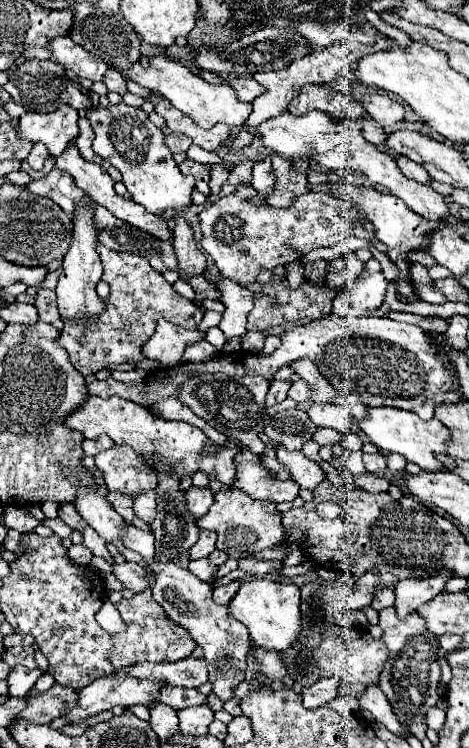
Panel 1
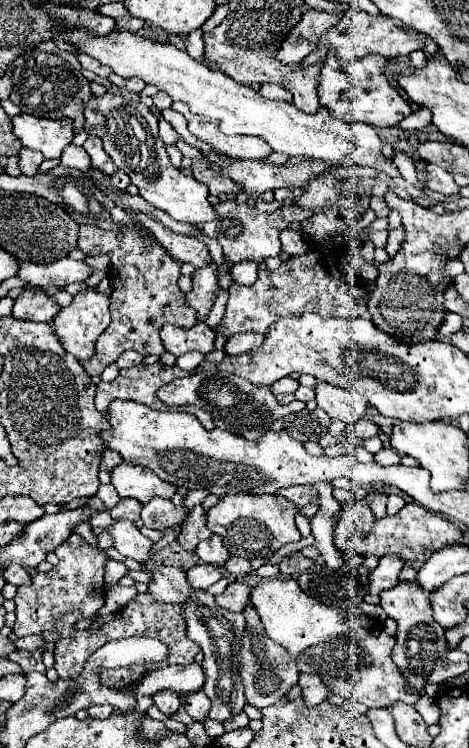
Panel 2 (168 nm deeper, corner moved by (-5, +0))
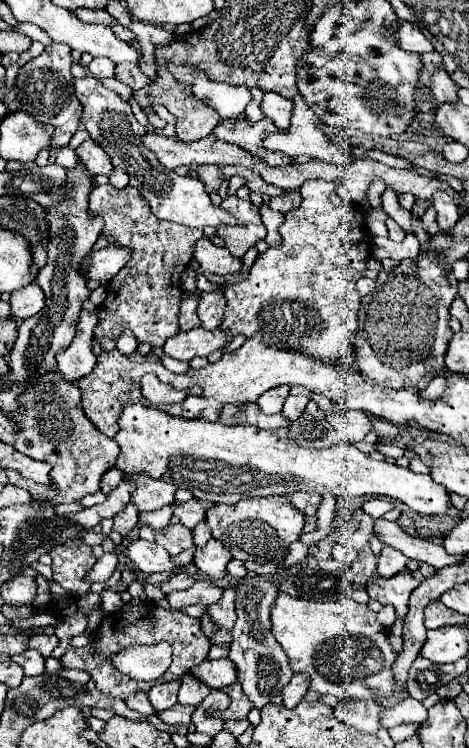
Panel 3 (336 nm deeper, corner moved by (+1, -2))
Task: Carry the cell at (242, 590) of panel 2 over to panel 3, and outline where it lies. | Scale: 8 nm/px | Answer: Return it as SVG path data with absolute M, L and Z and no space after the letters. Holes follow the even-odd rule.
M226 588L222 598L214 604L214 606L208 606L208 614L210 618L224 630L232 630L234 622L236 622L236 608L234 608L234 588Z

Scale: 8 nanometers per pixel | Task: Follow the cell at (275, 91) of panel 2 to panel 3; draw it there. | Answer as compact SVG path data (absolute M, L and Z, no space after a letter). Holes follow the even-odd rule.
M266 92L264 100L262 100L262 112L272 118L276 122L278 128L286 130L286 126L290 126L290 118L292 118L292 102L282 98L280 94L274 92Z

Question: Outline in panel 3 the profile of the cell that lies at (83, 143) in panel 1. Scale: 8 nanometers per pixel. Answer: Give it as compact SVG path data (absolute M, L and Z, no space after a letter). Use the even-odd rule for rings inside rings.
M86 140L76 148L78 158L86 164L86 168L90 170L90 174L110 174L112 172L112 162L110 156L104 152L104 148L100 144L96 144L94 140Z

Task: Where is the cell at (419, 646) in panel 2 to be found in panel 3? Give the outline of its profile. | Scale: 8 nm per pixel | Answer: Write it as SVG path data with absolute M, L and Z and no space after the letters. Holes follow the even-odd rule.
M404 570L404 572L396 574L394 578L376 578L376 580L368 582L366 592L372 600L378 600L384 606L392 604L396 608L396 614L404 616L408 598L418 584L420 584L420 580L414 578L414 574Z

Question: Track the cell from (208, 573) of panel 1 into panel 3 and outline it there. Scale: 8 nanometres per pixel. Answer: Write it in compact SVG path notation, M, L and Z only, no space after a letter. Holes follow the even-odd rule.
M180 572L180 574L172 574L166 582L162 582L162 584L160 584L160 590L162 590L164 596L168 596L168 594L174 592L174 590L186 590L186 588L190 588L192 584L194 584L194 576Z

